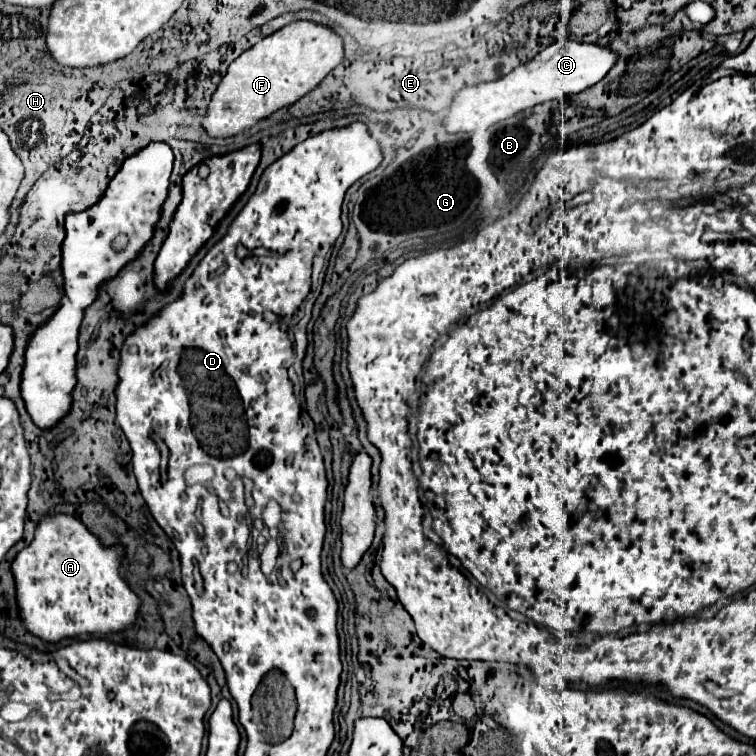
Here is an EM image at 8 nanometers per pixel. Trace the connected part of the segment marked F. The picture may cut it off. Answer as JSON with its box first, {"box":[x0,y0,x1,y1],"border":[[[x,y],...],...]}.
{"box":[202,21,344,137],"border":[[[292,21],[272,35],[260,39],[232,61],[222,77],[202,127],[212,137],[230,137],[250,129],[258,119],[288,107],[312,91],[344,59],[344,39],[328,25],[314,21]]]}

